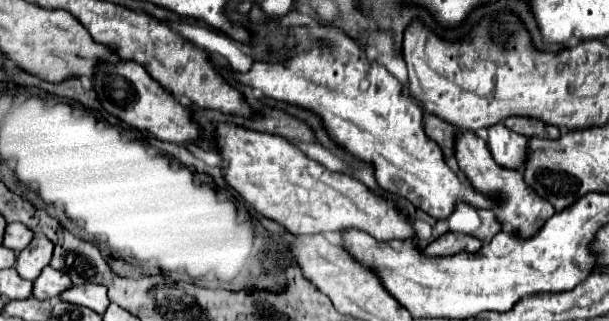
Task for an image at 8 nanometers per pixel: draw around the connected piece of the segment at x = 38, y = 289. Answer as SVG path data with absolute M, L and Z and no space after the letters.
M45 267L45 271L37 277L37 281L33 283L33 295L37 299L47 299L47 301L57 301L59 295L63 291L67 291L71 287L71 279L69 275L53 269L53 267Z

